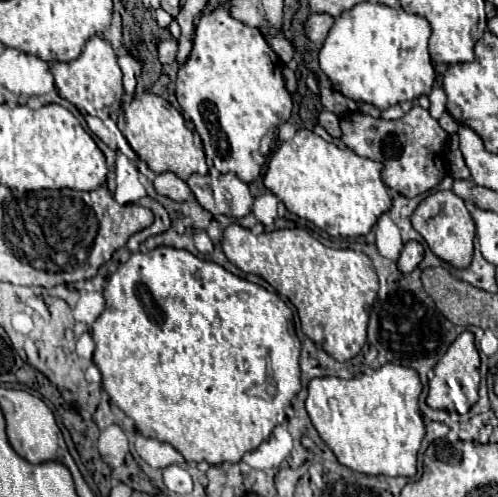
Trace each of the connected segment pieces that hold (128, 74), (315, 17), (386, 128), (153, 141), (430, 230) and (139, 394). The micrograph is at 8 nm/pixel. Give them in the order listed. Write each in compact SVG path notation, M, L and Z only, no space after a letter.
M125 54L125 56L119 58L119 66L121 66L121 72L123 72L123 88L125 88L125 94L131 96L135 92L137 74L141 72L141 64L131 54Z
M311 14L307 18L307 22L305 22L307 24L307 36L309 36L309 40L315 42L315 44L321 44L325 40L327 32L331 30L333 22L335 22L335 18L329 16L329 14Z
M413 106L403 118L385 122L383 118L363 116L359 112L341 118L341 140L369 160L381 162L383 172L381 180L403 196L417 196L433 186L437 186L445 176L445 162L443 162L443 146L449 134L439 126L439 122L421 106Z
M145 92L141 98L133 98L125 108L125 138L155 174L175 172L181 180L187 180L191 174L207 174L205 154L195 148L193 132L185 126L179 110L161 96Z
M437 190L429 194L413 212L411 222L413 222L413 228L425 238L433 254L437 254L441 260L457 268L469 266L469 258L473 256L475 222L467 210L467 204L457 194L453 194L451 190Z
M159 246L145 254L143 252L131 254L131 258L107 278L103 296L105 296L105 310L91 326L91 336L95 340L93 362L101 370L103 388L109 394L111 402L135 422L139 434L171 444L177 452L181 452L181 456L187 462L205 460L209 464L223 464L223 462L239 462L245 452L255 450L263 440L269 438L275 424L281 424L285 420L285 410L289 408L291 398L301 390L301 380L299 380L301 342L295 334L289 334L289 322L293 320L293 312L275 292L269 292L259 284L237 278L219 264L199 260L187 250Z

